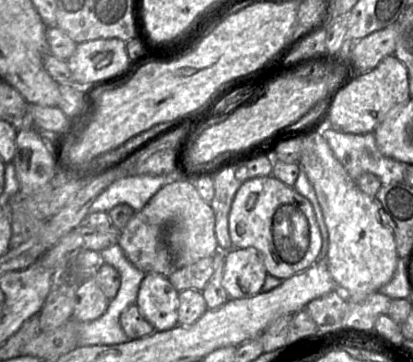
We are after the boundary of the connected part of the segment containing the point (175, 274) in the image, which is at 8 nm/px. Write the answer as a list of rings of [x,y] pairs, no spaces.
[[[206,257],[182,268],[175,268],[168,276],[168,279],[178,292],[187,289],[202,291],[213,272],[214,258]]]

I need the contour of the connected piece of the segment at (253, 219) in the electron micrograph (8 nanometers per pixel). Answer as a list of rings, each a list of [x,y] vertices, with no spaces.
[[[273,176],[245,181],[233,199],[228,218],[233,248],[254,247],[262,252],[267,274],[286,280],[318,261],[321,232],[311,202]]]

